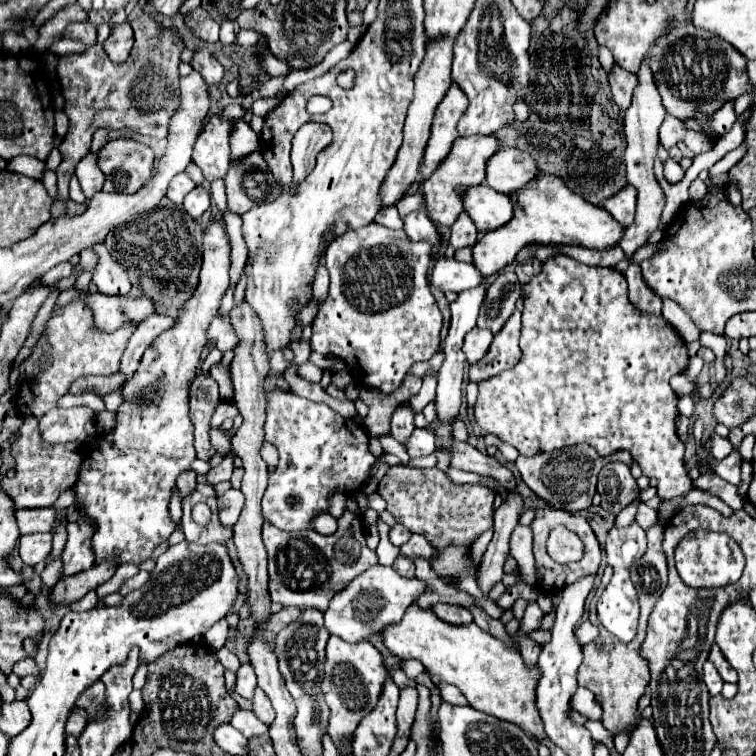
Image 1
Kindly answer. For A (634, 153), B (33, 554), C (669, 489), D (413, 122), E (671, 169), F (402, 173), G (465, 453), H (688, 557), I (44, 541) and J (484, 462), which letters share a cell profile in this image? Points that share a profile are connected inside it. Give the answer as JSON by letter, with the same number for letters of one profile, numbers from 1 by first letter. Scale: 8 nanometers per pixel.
{"A":1,"B":2,"C":3,"D":4,"E":5,"F":4,"G":6,"H":7,"I":2,"J":6}

